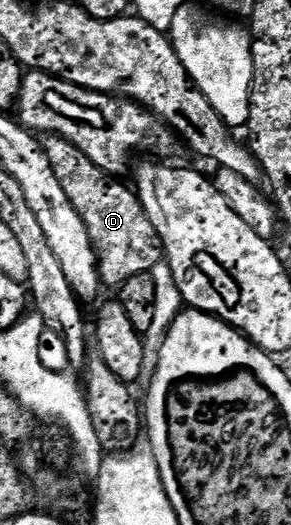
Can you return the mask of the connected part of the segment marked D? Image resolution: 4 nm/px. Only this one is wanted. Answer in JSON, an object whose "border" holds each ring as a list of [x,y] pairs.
{"border":[[[50,134],[44,139],[45,155],[51,160],[55,180],[67,192],[67,200],[85,221],[85,227],[93,241],[97,253],[97,264],[102,283],[106,287],[120,288],[131,276],[152,272],[163,260],[161,238],[155,232],[141,199],[132,189],[124,186],[124,181],[107,175],[100,170],[75,144],[58,134]]]}

